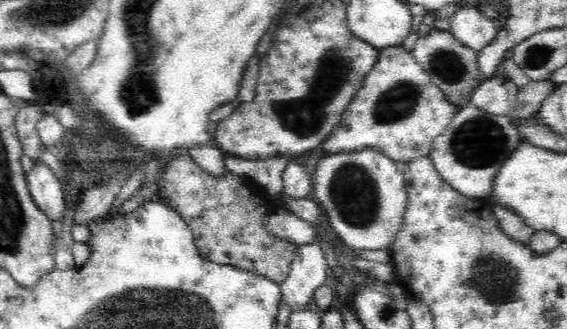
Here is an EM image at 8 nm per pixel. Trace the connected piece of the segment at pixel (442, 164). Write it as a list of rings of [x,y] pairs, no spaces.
[[[468,104],[456,112],[449,128],[435,138],[429,158],[442,180],[468,198],[487,199],[494,178],[520,144],[519,128],[506,116],[492,115]]]

